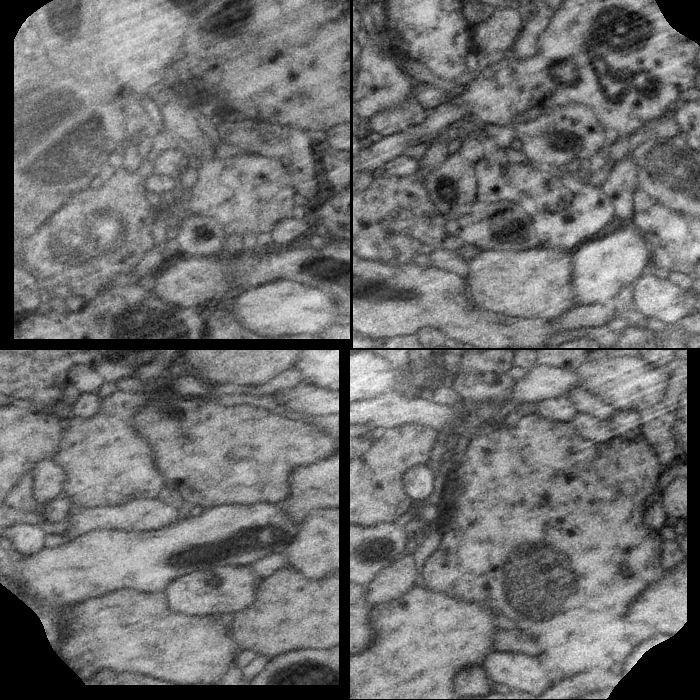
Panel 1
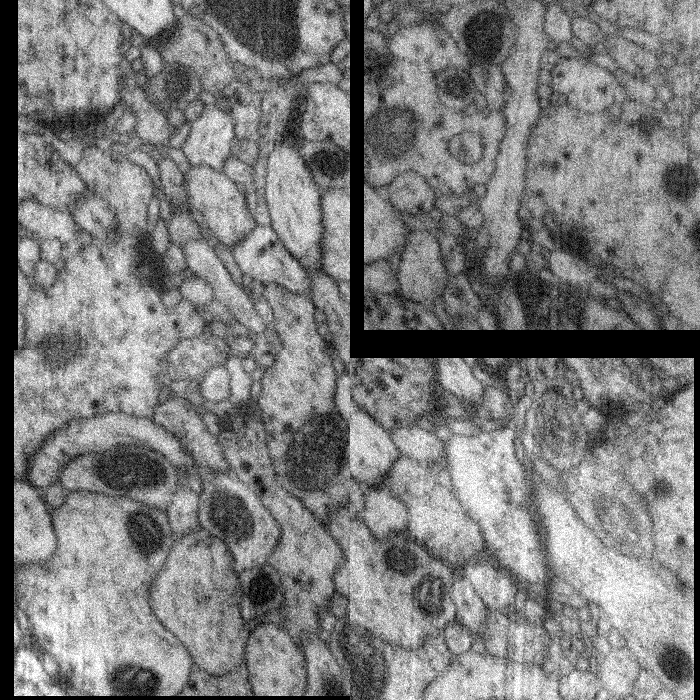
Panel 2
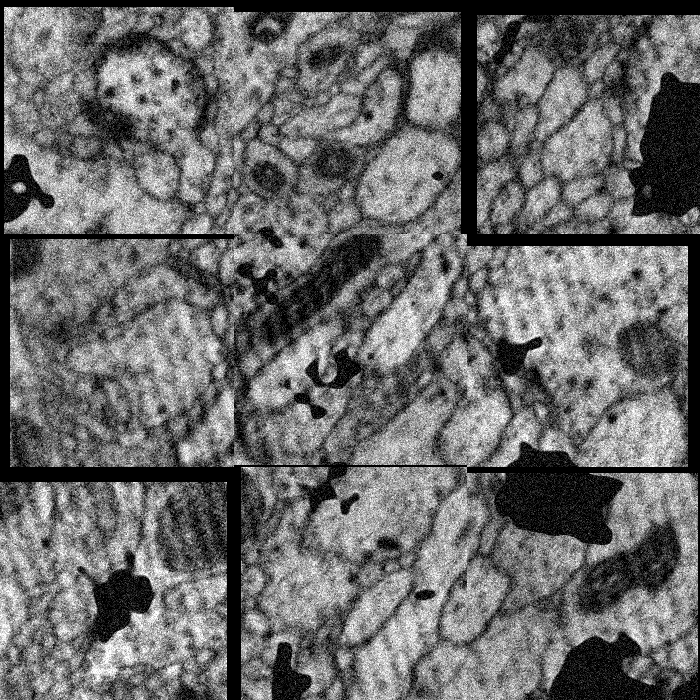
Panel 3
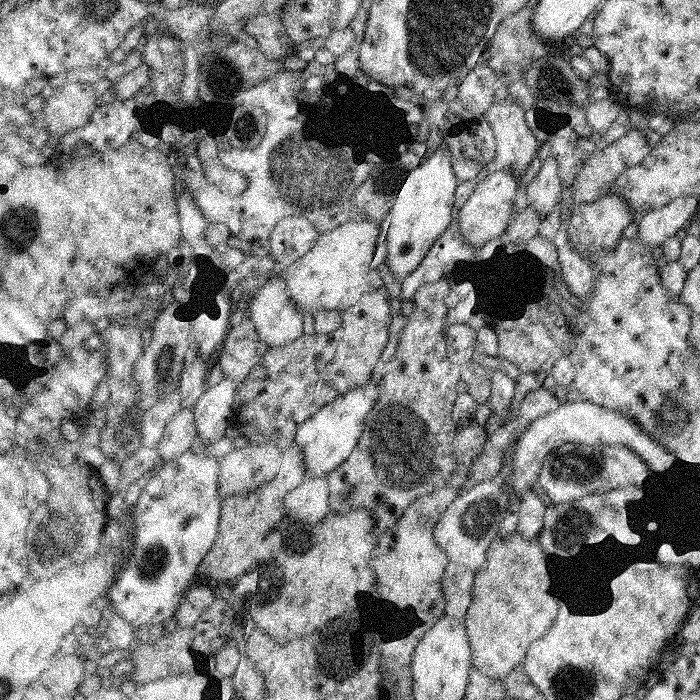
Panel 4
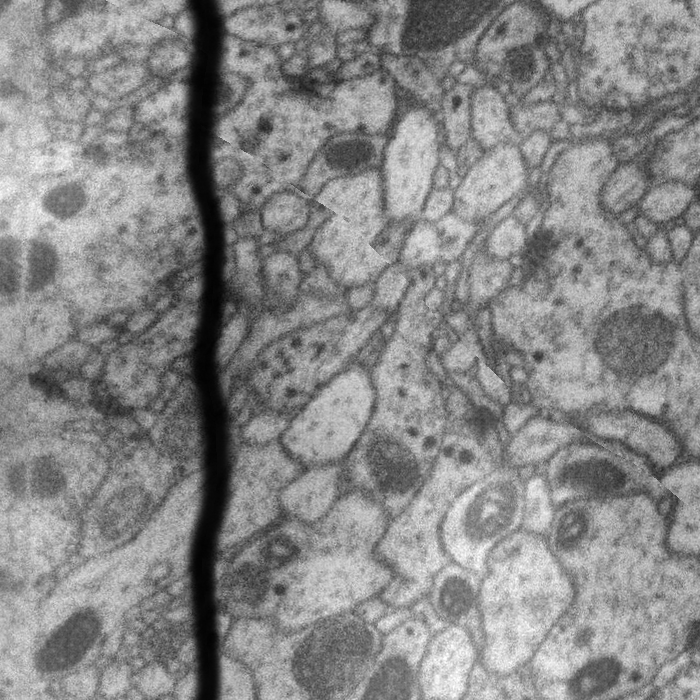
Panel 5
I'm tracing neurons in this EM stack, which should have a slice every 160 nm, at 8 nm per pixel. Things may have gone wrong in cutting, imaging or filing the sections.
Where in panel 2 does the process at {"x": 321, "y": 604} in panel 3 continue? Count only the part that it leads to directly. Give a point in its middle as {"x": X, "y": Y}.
{"x": 352, "y": 665}

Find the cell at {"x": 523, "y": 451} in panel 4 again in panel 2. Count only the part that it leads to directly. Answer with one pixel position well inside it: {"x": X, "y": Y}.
{"x": 103, "y": 433}

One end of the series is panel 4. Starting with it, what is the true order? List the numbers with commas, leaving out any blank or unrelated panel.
4, 2, 5, 1, 3

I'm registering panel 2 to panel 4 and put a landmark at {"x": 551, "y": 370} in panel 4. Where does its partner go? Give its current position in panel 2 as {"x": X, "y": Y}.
{"x": 168, "y": 381}

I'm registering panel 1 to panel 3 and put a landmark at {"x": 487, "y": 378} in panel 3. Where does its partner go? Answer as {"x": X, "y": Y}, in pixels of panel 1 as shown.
{"x": 420, "y": 475}

